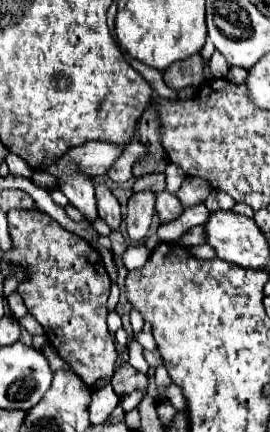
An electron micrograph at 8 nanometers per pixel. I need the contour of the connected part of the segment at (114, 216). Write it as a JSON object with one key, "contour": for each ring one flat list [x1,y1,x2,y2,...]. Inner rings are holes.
{"contour":[[105,184,97,186,95,194,97,194,99,218,103,218,111,230,117,230,121,226,121,208,119,208,117,198,113,196,113,192]]}

